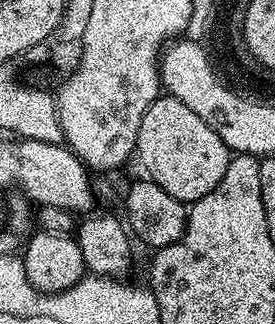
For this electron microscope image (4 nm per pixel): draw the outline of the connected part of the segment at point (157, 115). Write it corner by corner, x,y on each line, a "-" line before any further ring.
159,95
152,106
148,106
140,122
136,160
142,163
146,171
143,173
154,180
160,190
168,190
172,198
181,200
187,206
216,190
216,182
224,178
231,155
220,134
216,134
216,130
212,130
212,126
208,126
200,114
188,110
188,106
184,106
184,102
175,96

